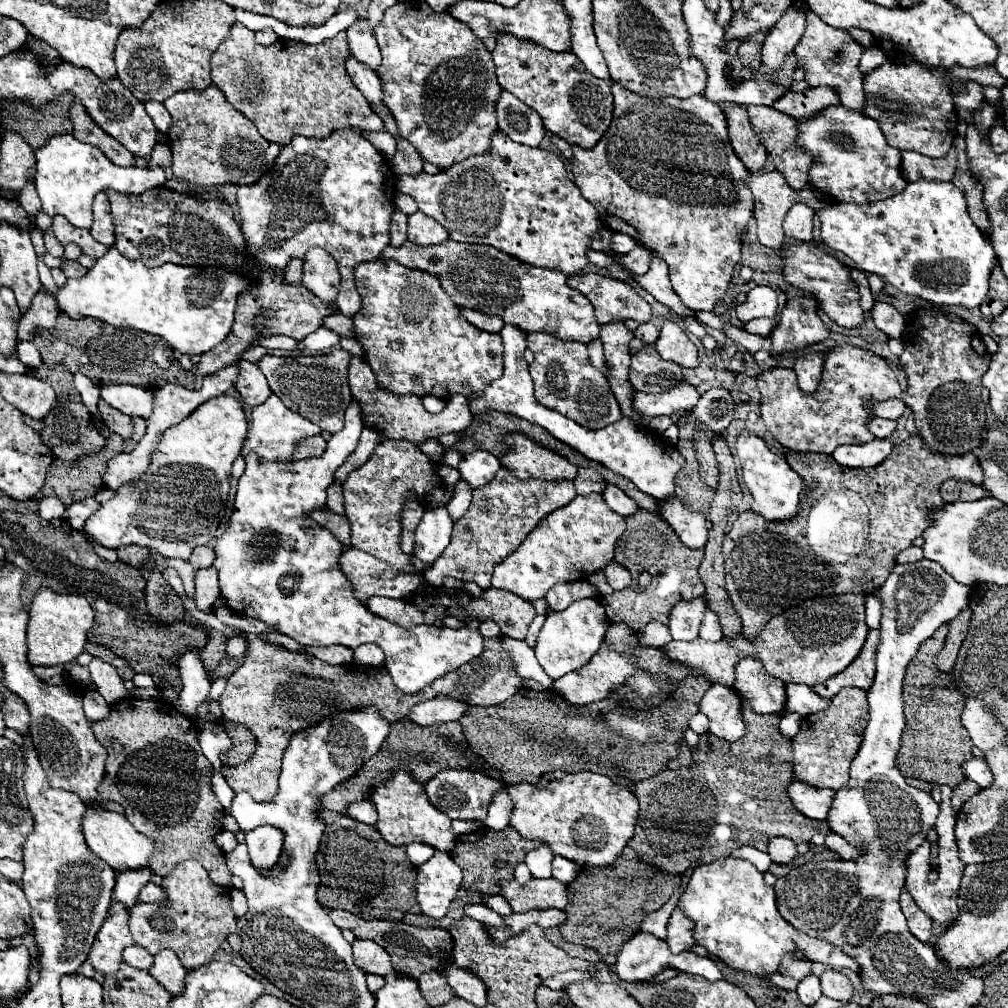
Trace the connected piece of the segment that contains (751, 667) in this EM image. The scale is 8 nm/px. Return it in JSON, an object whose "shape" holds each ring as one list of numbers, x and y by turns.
{"shape":[[744,658,736,666,734,688,742,698,750,702,756,714,778,714,786,702,786,688,782,680,772,678,762,662,754,658]]}

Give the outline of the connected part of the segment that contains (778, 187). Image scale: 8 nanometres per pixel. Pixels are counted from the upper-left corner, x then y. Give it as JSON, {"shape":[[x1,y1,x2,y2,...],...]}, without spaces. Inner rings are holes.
{"shape":[[772,170,768,174,756,174,756,176,748,176,746,186,750,188,752,196,754,196,754,218,758,222,758,242,762,246,768,246,772,250,782,250,784,244,784,232,782,232,782,220,786,216,786,212,794,206,794,204,806,204,808,208,814,208,814,212,826,208,830,204,828,194,820,192,818,188,814,188,812,184,808,184,806,188,802,188,802,192,794,192,786,180,780,176,780,172]]}

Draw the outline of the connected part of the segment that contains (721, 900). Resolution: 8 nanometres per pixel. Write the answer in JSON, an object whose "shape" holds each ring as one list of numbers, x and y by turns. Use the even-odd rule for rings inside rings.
{"shape":[[728,856,698,866,678,906,696,924,694,940,704,946,708,954,720,958,734,970,756,976,772,976,778,970,782,956,792,954,802,960,820,962,834,968,850,968,860,976,860,968,854,958,846,956,828,940,810,938,804,932,798,932,780,916,774,888,768,886,762,878,762,872,758,872,746,860]]}

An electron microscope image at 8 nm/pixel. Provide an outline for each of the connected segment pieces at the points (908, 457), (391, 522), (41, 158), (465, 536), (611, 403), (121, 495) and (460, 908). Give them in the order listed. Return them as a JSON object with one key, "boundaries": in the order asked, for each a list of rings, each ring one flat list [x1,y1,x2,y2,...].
{"boundaries":[[[910,436,896,444,892,454,874,468,844,468,832,456,812,452,786,452,786,462,806,484,798,516,794,520,768,522,760,514,746,510,734,520,732,530,724,538,726,590,734,602,734,610,742,618,742,634,746,638,754,638,772,616,782,614,802,600,848,592,870,594,888,578,896,566,896,556,912,546,912,540,930,526,930,508,944,506,938,490,946,478,983,483,982,468,972,452,966,452,966,456,942,456,930,452,920,436]],[[386,440,374,448,370,460,356,468,344,486,344,506,346,506,346,518,352,526,352,546,358,550,364,550,378,560,384,560,390,566,396,566,406,572,420,572,410,564,408,554,400,550,400,514,406,502,408,492,416,492,416,496,422,500,428,492,428,488,436,488,442,484,442,478,434,470,430,458,412,442,394,442]],[[58,134,35,151,35,188,42,201,42,208,48,208,51,217,61,214,73,226,90,229,92,226,92,200,102,188,114,188,128,194,142,194,150,188,166,182,164,168,122,168,112,164,104,152,96,146,78,142,72,134]],[[500,472,490,484,472,492,472,502,462,520,454,522,454,532,448,548,442,556,424,572,430,586,440,588,444,576,458,578,462,582,476,582,480,588,490,588,492,570,506,556,510,556,536,524,550,512,570,504,576,498,576,488,570,480,546,482,546,480,516,480,508,472]],[[532,332,528,336,528,348,534,352,534,362,530,364,530,376,534,380,536,400,542,406,560,412,590,430,604,428,622,418,622,412,610,390,606,376,590,364,586,344,564,342,548,332]],[[216,396,208,400,206,404,202,404,202,408,198,408,198,412,192,412,186,420,170,426,162,434,156,450,152,452,148,472,134,480,134,484,122,484,112,500,100,504,100,508,86,520,86,536,106,548,138,544,156,550,164,558,190,558,196,546,206,546,216,538,218,524,224,518,226,510,232,462,242,450,246,432,248,422,242,404,236,398]],[[490,828,466,834,464,838,456,840,456,846,452,848,450,856,452,860,462,868,464,880,460,884,460,890,456,898,452,900,448,914,442,920,432,920,428,916,418,916,418,914,406,914,402,920,412,926,436,926,436,928,448,928,452,920,464,916,464,906,470,902,480,902,482,894,498,894,498,880,512,880,514,878,514,866,516,862,524,862,526,854,534,848,538,848,542,842,526,840,522,838,514,828,506,828,506,832,490,832]]]}

